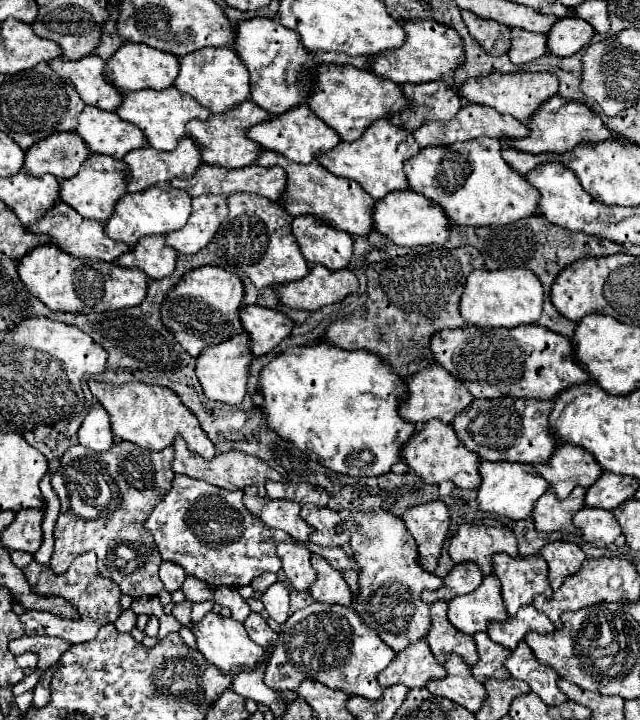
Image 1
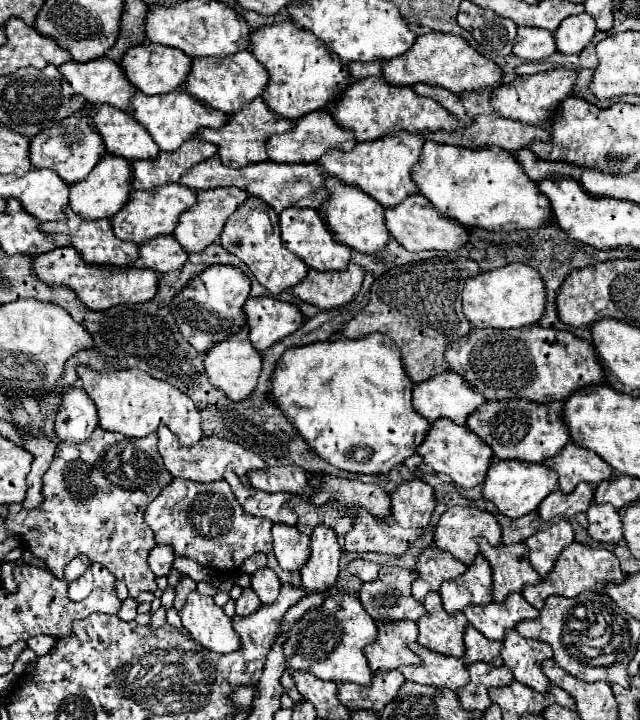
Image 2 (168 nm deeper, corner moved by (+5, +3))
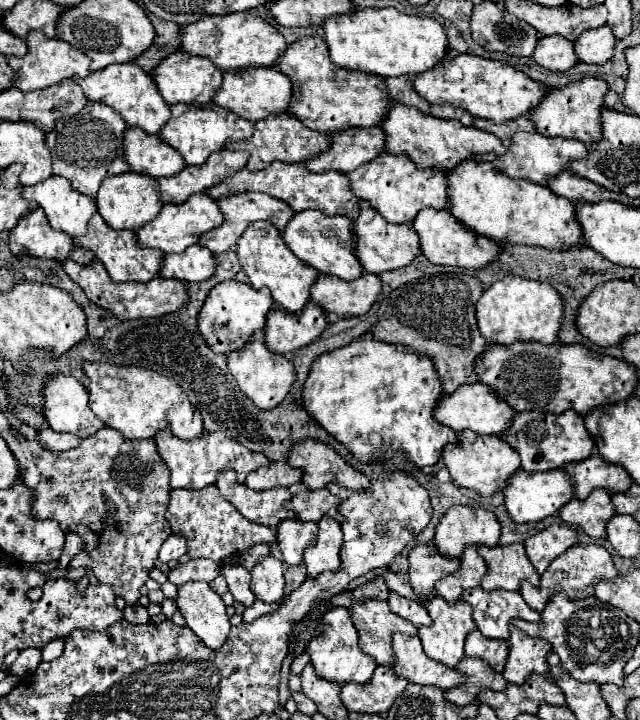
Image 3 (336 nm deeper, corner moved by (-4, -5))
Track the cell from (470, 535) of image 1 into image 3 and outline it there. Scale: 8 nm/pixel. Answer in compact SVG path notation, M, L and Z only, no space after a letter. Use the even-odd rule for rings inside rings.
M450 506L448 512L442 514L434 534L438 552L452 558L460 558L466 544L498 546L498 540L500 524L496 516L490 510L470 506Z

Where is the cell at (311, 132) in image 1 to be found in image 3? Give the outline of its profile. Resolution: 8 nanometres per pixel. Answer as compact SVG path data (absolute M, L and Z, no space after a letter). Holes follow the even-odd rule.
M380 126L350 128L348 132L336 132L332 136L332 152L308 160L310 172L352 172L358 166L374 160L384 152L384 130Z

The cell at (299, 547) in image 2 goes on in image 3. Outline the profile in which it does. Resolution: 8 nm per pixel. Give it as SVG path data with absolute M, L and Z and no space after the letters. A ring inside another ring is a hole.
M282 520L276 528L278 546L282 552L282 558L288 566L296 566L302 562L304 548L312 544L316 538L318 526L316 522L302 522L302 520Z

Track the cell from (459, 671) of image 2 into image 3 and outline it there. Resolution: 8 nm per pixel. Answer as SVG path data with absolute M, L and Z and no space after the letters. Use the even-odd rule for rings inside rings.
M394 634L392 652L396 656L396 662L392 666L394 674L404 676L408 682L432 684L442 690L448 690L448 688L460 686L464 680L464 674L428 658L422 650L418 636Z

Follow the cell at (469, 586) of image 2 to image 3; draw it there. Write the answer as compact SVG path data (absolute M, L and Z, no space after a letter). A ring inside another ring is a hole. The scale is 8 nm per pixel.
M468 544L460 556L460 568L452 574L448 574L446 578L436 582L436 592L446 598L450 604L458 602L462 592L474 586L480 586L480 580L486 572L486 564L484 560L480 560L480 554L476 550L476 546Z

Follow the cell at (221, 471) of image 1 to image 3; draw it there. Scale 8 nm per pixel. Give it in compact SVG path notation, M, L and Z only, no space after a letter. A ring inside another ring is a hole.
M164 428L164 430L158 430L154 440L156 440L158 456L166 462L166 466L170 470L170 488L172 490L174 488L204 488L204 486L210 486L210 484L216 482L218 472L224 470L224 468L234 470L238 474L238 482L242 484L250 472L268 464L264 454L252 452L252 450L240 446L240 442L228 438L224 432L206 432L196 440L180 440L178 436L174 436L170 432L170 428Z

